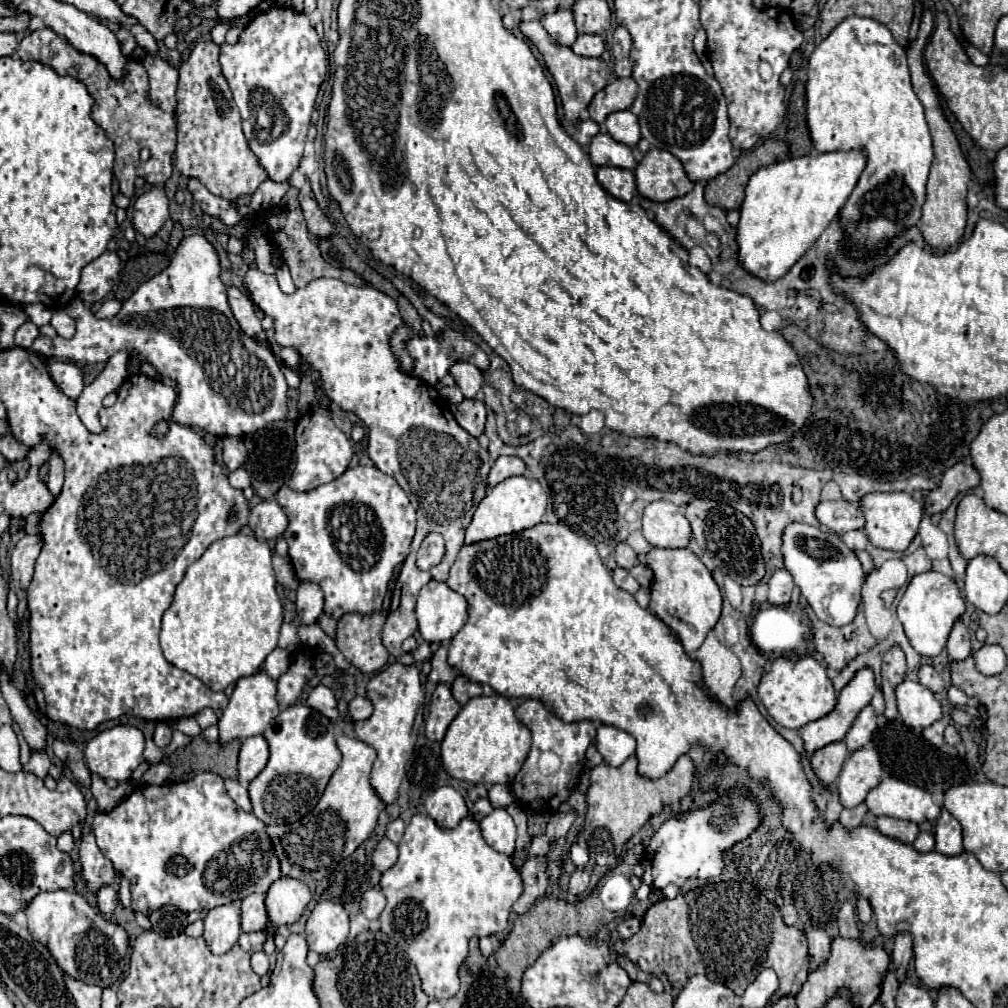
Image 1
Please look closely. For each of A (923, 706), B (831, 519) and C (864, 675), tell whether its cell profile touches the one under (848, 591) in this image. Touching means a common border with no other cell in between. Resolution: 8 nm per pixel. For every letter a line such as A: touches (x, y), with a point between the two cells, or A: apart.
A: apart
B: touches (832, 531)
C: apart

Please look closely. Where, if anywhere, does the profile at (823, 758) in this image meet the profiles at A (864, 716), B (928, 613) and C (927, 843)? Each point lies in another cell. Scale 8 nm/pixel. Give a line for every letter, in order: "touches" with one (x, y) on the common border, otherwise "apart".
A: touches (846, 745)
B: apart
C: apart

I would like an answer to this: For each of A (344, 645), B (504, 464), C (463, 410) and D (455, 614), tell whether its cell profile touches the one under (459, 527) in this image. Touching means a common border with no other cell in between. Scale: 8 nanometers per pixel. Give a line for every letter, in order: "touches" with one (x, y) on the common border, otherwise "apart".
A: touches (381, 636)
B: touches (488, 474)
C: touches (460, 425)
D: touches (417, 597)

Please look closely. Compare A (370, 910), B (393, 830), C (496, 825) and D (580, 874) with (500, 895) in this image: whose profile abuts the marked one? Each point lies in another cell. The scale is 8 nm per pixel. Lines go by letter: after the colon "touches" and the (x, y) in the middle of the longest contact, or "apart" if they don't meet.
A: touches (385, 902)
B: touches (403, 831)
C: touches (490, 845)
D: apart

